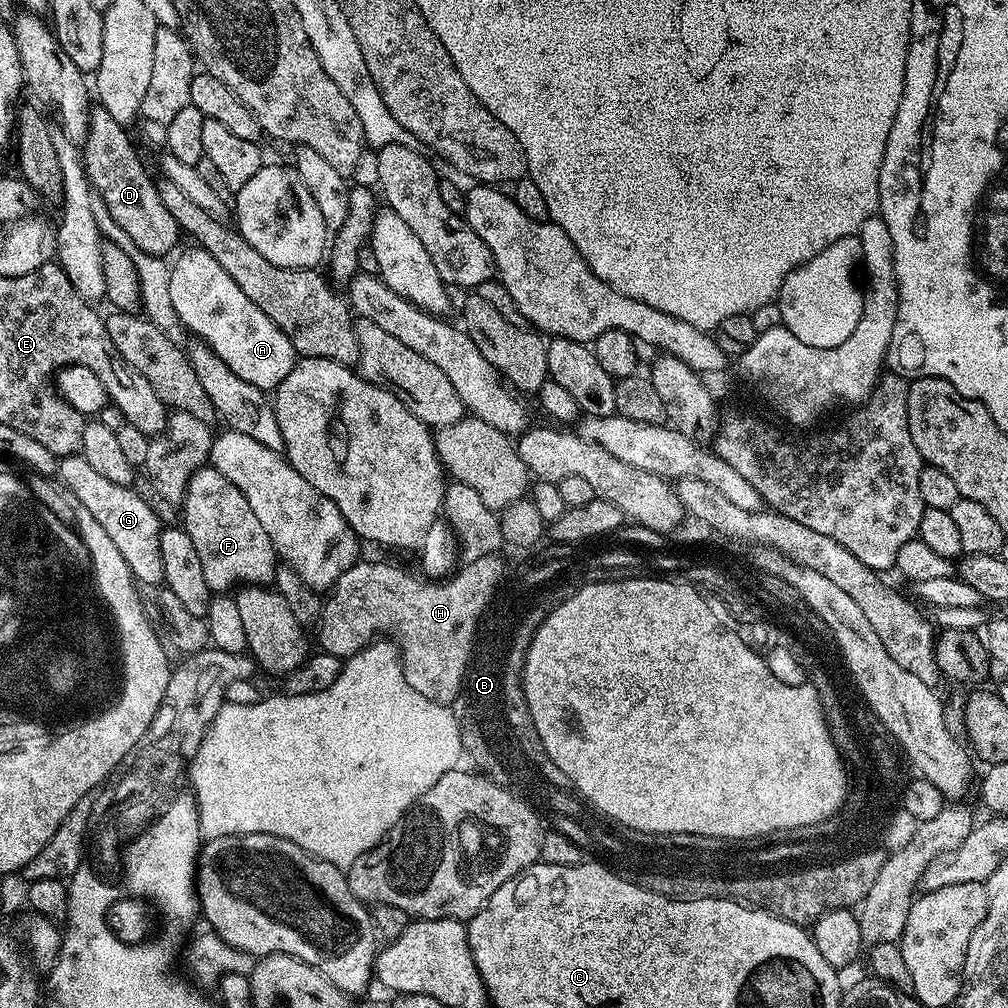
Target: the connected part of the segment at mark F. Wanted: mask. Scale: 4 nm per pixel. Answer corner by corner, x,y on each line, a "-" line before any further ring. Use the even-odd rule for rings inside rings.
204,465
193,473
180,504
180,518
184,531
190,536
194,550
201,559
206,584
213,592
220,594
220,591
228,589
236,580
244,580
240,582
250,584
268,584
275,579
278,557
273,543
270,542
270,536
263,529
262,522
255,517
246,496
238,486
234,486
228,478
219,474
216,468

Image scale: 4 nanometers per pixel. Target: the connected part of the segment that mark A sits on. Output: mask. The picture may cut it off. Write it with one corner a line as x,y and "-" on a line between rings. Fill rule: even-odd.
192,246
189,252
182,253
176,261
173,259
170,265
171,301
174,302
175,313
187,331
193,337
196,335
195,339
203,342
238,378
242,378
242,382
265,390
277,388
282,378
290,374
298,359
298,353
294,350
290,338
286,338
283,330
274,326
274,322
270,322
270,318
266,318
266,314
262,314
262,310
258,310
258,306
254,306
254,302
250,302
246,294
242,294
238,282
234,282
234,278
230,278
230,274
226,274
226,270
218,266
218,262
214,262
206,249

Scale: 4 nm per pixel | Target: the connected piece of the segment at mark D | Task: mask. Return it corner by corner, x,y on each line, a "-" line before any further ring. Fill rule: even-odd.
96,106
88,113
88,137
82,145
82,155
85,174
91,184
91,188
99,192
114,221
130,236
134,246
146,254
167,257
168,251
176,244
176,238
181,237
180,227
174,222
170,210
160,197
160,189
157,181
152,181
151,176
144,170
143,164
136,156
132,144
128,138
128,130
125,125
119,124
102,107

